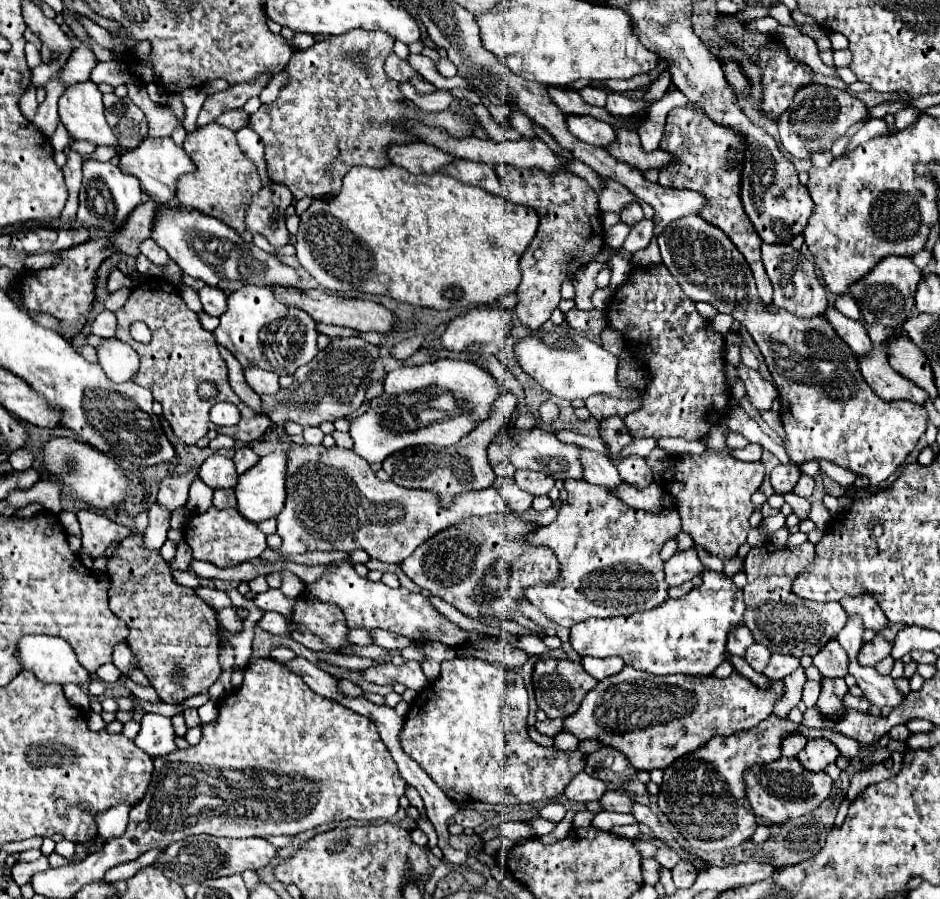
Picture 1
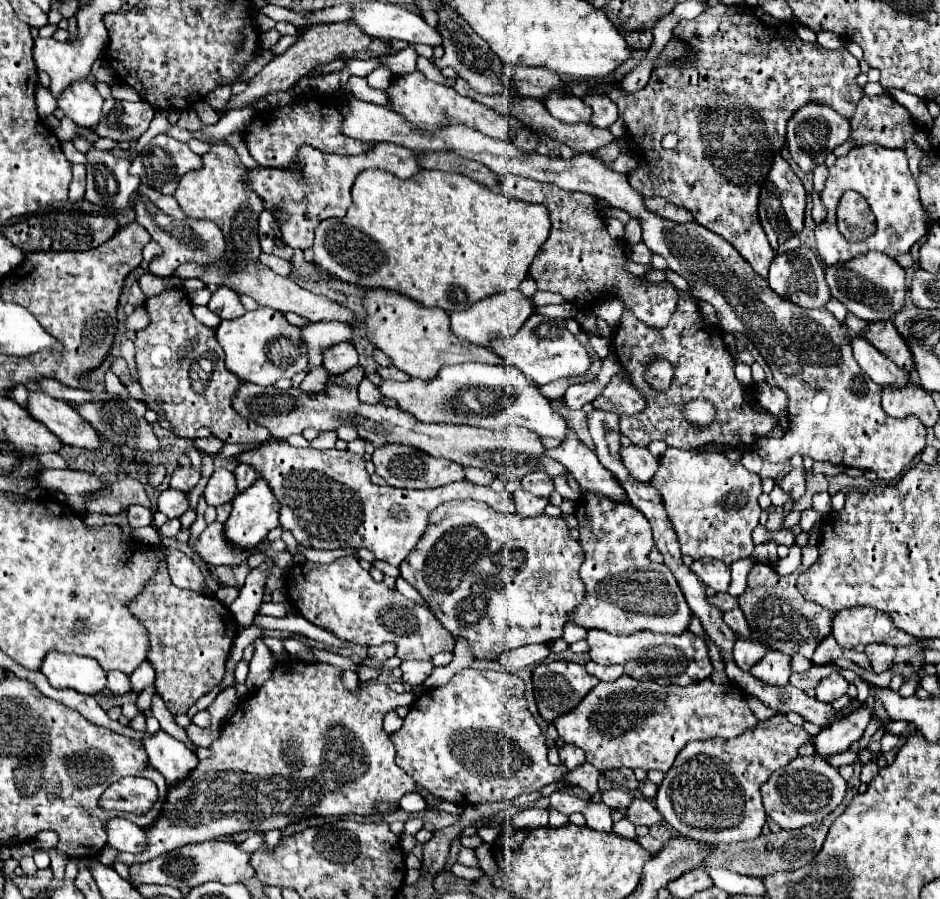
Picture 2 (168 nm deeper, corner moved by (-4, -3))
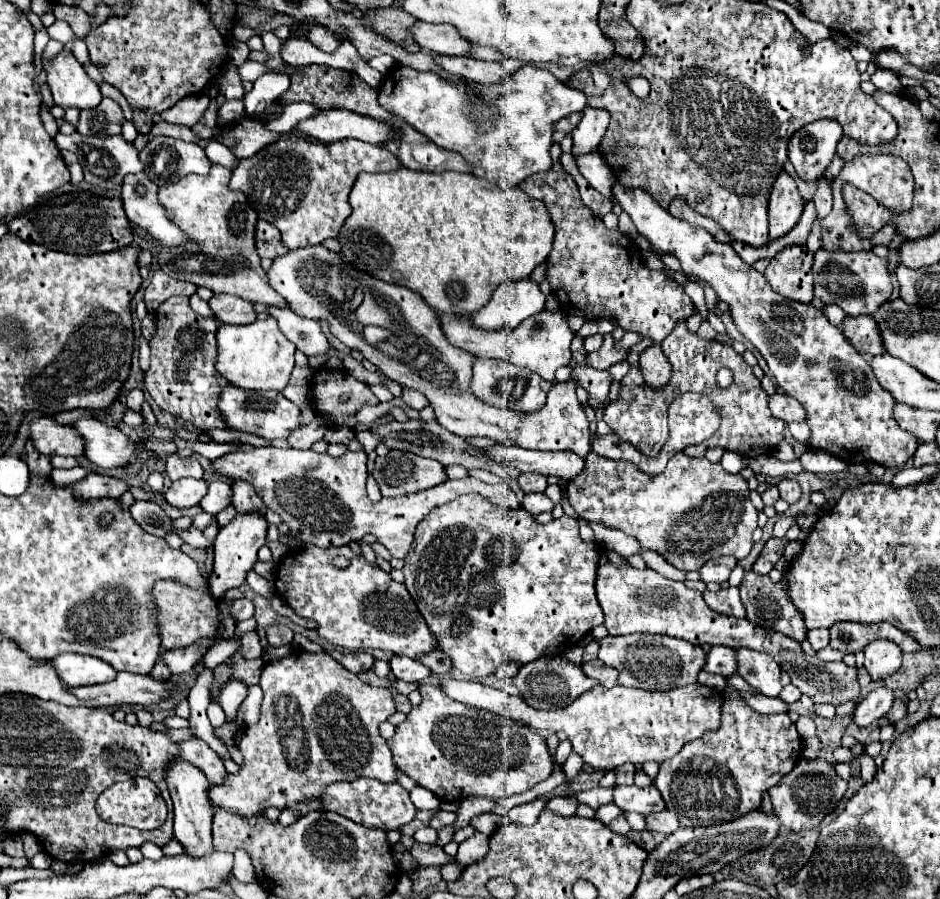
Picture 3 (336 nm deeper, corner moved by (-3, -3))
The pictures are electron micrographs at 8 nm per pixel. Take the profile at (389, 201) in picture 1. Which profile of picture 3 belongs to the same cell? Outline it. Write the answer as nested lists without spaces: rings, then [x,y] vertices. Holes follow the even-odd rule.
[[[399,168],[395,172],[387,172],[387,174],[369,174],[363,172],[357,176],[357,182],[349,194],[349,204],[353,208],[351,216],[347,218],[347,222],[341,228],[339,240],[341,240],[341,258],[345,262],[349,262],[351,266],[383,280],[383,282],[391,282],[391,284],[401,284],[407,286],[409,290],[421,294],[421,298],[439,314],[455,314],[455,316],[467,316],[479,308],[483,308],[489,300],[489,296],[493,294],[493,290],[507,282],[507,280],[523,280],[527,278],[533,268],[537,268],[539,264],[545,262],[549,250],[551,250],[551,242],[553,242],[553,222],[549,218],[549,212],[545,208],[543,202],[539,200],[531,200],[523,190],[519,188],[511,188],[511,190],[503,190],[483,178],[475,178],[473,174],[461,174],[461,172],[443,172],[443,174],[435,174],[435,172],[415,172],[409,168]]]

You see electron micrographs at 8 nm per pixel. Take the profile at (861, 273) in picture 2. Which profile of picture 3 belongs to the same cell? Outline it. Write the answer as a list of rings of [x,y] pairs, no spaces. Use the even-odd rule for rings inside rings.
[[[815,252],[815,296],[825,304],[837,304],[849,316],[875,314],[875,310],[891,298],[893,284],[887,270],[887,262],[873,252]]]

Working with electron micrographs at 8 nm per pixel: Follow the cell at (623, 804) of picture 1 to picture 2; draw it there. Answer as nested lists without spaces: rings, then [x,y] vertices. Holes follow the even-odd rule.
[[[638,798],[636,802],[632,802],[632,806],[628,806],[626,818],[632,824],[644,824],[644,826],[664,824],[664,816],[656,810],[656,806],[650,804],[648,800],[642,800],[642,798]]]

